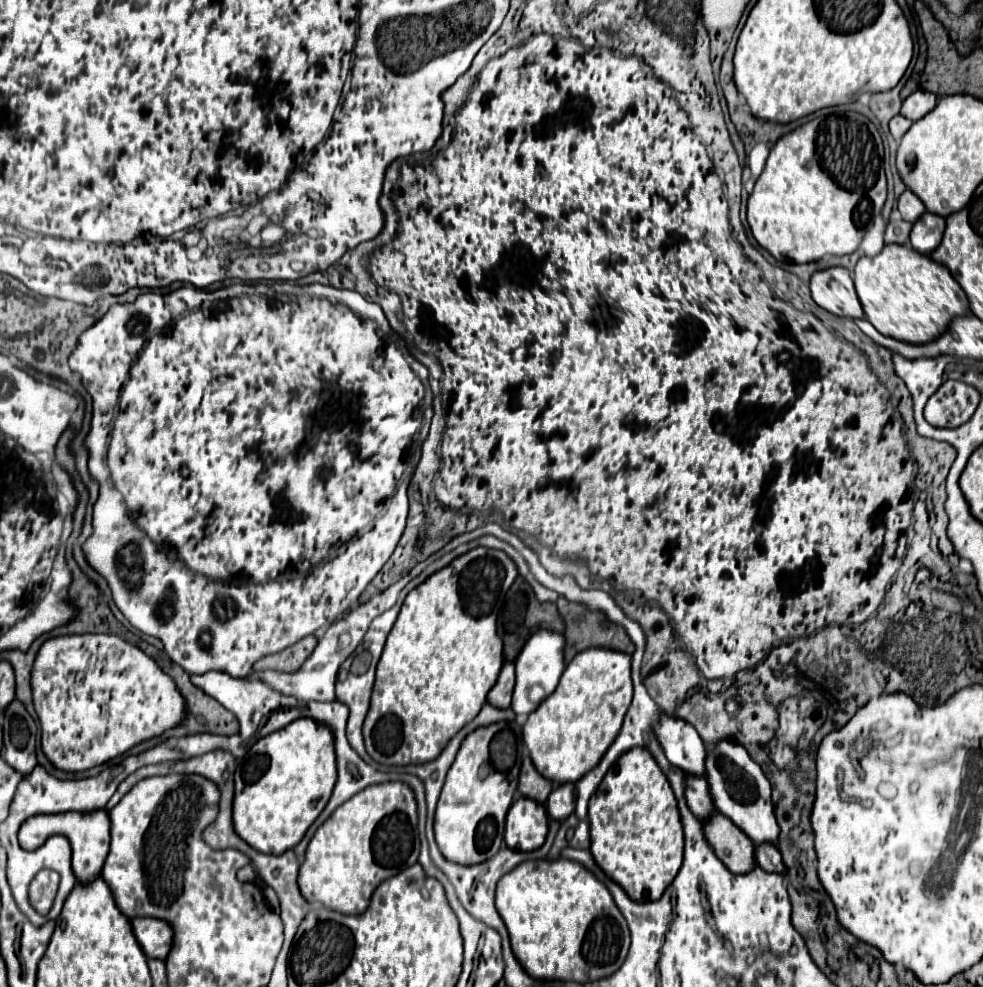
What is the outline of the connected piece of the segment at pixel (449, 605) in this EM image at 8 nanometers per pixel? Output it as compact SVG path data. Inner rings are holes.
M476 547L408 593L378 661L370 711L362 727L366 751L376 763L428 763L436 759L444 745L478 715L504 665L502 641L496 633L496 617L516 575L516 565L504 551Z

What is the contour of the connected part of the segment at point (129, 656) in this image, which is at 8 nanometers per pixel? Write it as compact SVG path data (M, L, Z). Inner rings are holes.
M116 635L48 639L32 669L32 697L40 719L42 753L56 769L72 773L102 765L186 719L186 699L176 681L142 649Z

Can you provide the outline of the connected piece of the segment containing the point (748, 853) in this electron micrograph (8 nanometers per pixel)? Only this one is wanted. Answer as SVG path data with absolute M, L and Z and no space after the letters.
M714 811L710 819L702 823L702 829L716 857L732 873L748 873L756 865L754 843L728 817Z

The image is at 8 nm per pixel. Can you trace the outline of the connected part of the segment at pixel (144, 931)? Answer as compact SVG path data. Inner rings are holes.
M134 917L130 919L134 937L140 941L140 947L146 957L166 959L172 943L172 929L166 921L150 919L150 917Z

